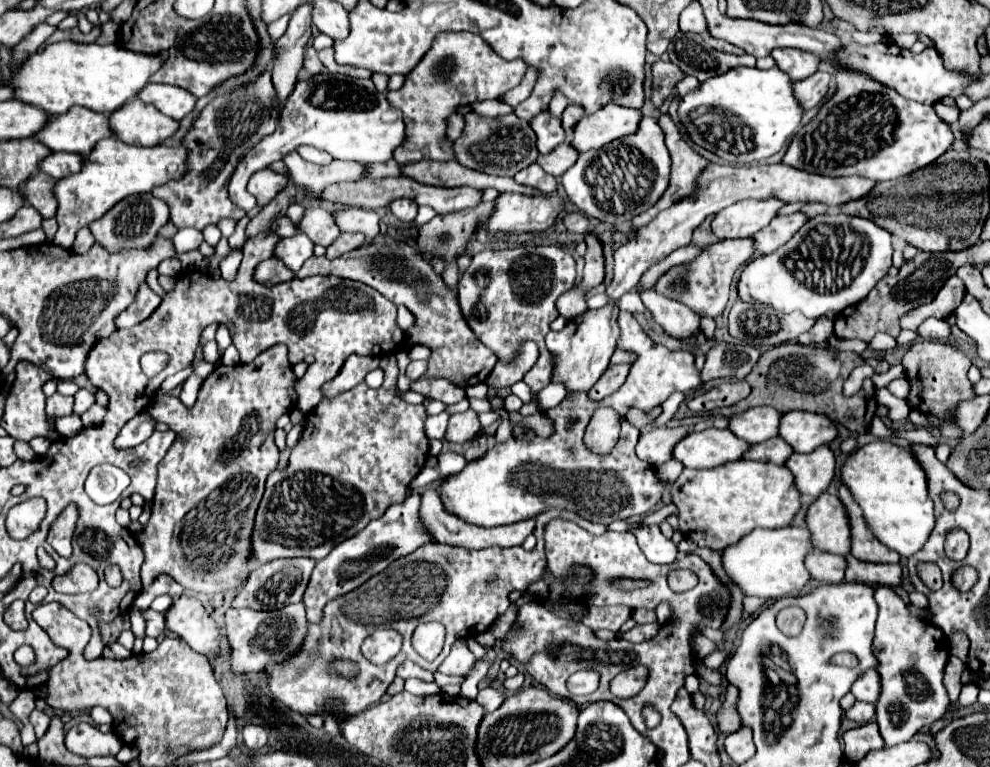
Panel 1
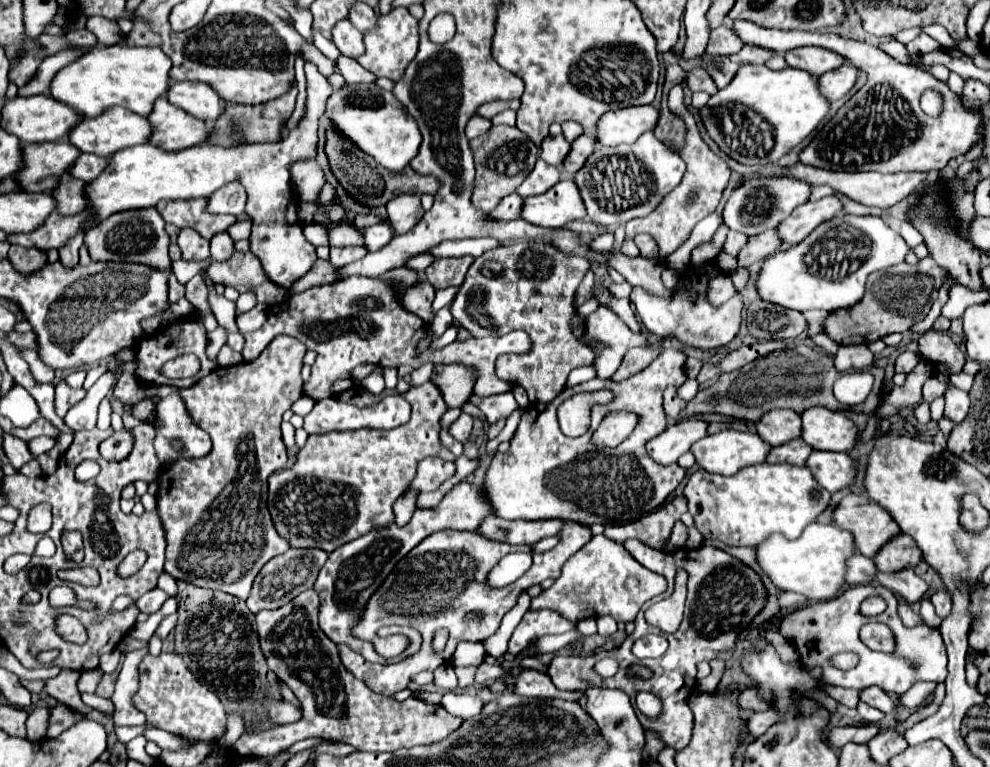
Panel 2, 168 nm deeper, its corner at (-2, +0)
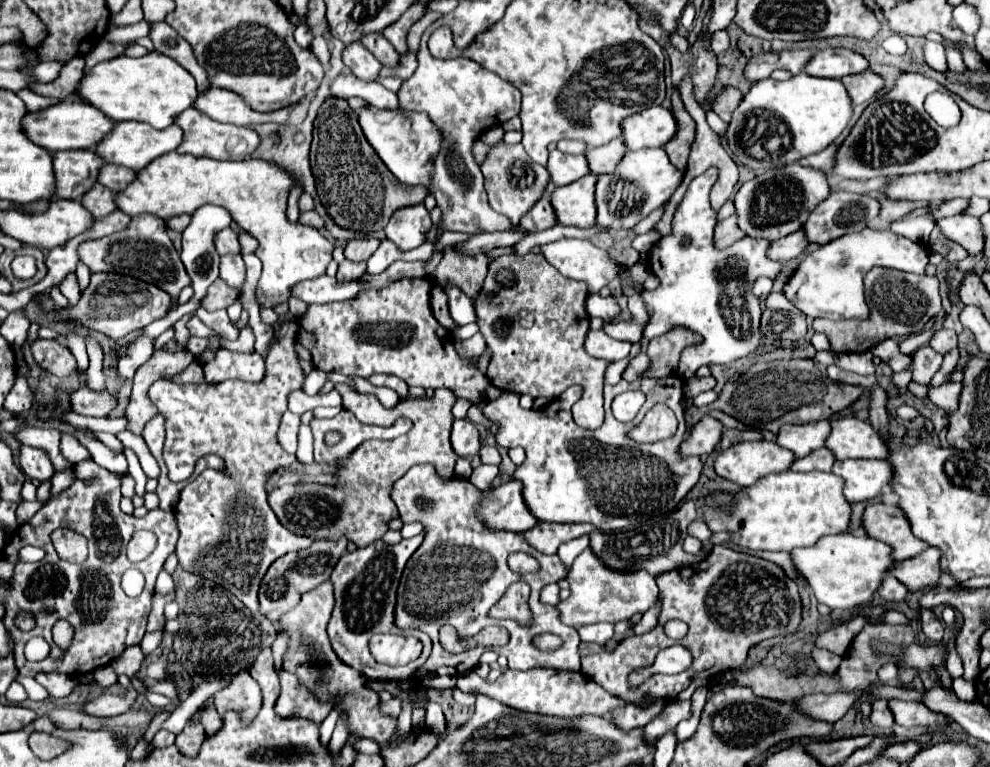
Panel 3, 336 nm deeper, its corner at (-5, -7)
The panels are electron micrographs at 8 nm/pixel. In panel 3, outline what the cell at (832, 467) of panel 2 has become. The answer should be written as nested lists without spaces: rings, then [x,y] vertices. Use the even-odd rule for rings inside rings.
[[[843,460],[833,466],[833,474],[845,480],[843,494],[849,502],[873,500],[893,478],[887,460]]]

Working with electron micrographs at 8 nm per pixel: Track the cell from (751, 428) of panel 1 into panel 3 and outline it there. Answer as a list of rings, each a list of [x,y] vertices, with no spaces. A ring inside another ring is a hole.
[[[819,420],[815,424],[801,426],[783,426],[777,434],[777,444],[795,452],[797,458],[803,458],[813,450],[823,448],[829,434],[831,434],[829,420]]]

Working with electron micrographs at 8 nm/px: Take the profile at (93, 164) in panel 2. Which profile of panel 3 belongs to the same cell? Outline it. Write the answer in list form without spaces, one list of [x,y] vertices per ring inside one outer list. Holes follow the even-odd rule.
[[[105,164],[103,172],[99,174],[99,184],[111,188],[113,192],[121,192],[123,188],[127,188],[127,184],[131,180],[135,180],[137,172],[131,172],[129,168],[117,166],[117,164]]]

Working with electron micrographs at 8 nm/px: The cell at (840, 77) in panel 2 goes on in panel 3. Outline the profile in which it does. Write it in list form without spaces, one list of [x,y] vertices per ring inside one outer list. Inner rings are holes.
[[[865,70],[865,72],[859,72],[859,74],[849,74],[849,76],[843,76],[841,82],[847,86],[847,92],[851,96],[851,100],[855,104],[861,104],[861,102],[867,102],[871,100],[875,94],[879,94],[885,86],[885,80],[881,74],[875,74],[871,70]]]

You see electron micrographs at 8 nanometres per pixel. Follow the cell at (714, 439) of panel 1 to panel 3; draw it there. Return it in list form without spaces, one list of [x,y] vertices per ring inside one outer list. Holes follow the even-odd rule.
[[[741,442],[723,450],[715,460],[715,472],[739,486],[751,486],[773,472],[787,472],[795,460],[777,442]]]

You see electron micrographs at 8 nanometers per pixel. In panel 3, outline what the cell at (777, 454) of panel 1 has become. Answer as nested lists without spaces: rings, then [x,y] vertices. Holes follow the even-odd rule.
[[[819,448],[819,450],[811,452],[809,456],[795,460],[791,470],[793,472],[811,472],[811,470],[831,472],[833,464],[835,464],[835,454],[829,448]]]

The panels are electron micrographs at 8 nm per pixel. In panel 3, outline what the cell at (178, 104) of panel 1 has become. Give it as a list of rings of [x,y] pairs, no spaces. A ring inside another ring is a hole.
[[[211,88],[207,94],[201,94],[195,102],[195,108],[205,112],[217,122],[227,122],[235,126],[251,126],[269,122],[267,114],[255,112],[237,92],[223,90],[223,88]]]

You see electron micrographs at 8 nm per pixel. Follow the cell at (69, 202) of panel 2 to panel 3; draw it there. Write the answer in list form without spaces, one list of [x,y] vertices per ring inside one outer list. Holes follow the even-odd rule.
[[[95,184],[95,186],[81,198],[81,202],[83,202],[83,206],[85,206],[95,218],[103,218],[103,216],[107,216],[107,214],[111,214],[111,212],[117,210],[113,196],[115,196],[115,194],[113,194],[109,188],[103,188],[101,184]]]

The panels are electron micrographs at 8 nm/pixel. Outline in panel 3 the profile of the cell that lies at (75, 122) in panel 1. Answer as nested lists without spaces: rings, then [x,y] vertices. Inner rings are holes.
[[[119,122],[113,128],[113,132],[101,140],[101,144],[97,146],[97,152],[107,164],[119,164],[119,166],[125,166],[131,170],[141,170],[155,158],[177,150],[181,146],[181,142],[183,142],[183,130],[175,124],[165,130],[157,130],[157,128],[151,128],[149,124]]]

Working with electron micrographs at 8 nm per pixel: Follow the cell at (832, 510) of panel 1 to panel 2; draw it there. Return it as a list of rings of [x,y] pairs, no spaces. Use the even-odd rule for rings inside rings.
[[[846,495],[832,511],[832,521],[854,535],[856,551],[872,557],[886,541],[900,533],[898,525],[892,521],[878,503],[864,495]]]

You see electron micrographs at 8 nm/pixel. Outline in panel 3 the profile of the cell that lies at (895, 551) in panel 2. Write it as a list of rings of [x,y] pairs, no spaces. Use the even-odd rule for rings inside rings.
[[[927,548],[921,556],[903,560],[897,564],[893,570],[893,576],[903,582],[911,592],[919,592],[929,586],[937,586],[941,578],[941,568],[939,568],[941,552],[937,548]]]

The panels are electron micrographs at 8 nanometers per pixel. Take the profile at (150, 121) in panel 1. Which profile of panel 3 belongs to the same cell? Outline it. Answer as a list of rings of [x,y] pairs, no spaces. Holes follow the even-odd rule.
[[[189,108],[183,114],[179,114],[177,118],[179,118],[177,124],[185,132],[183,144],[179,146],[177,152],[185,152],[185,154],[193,154],[193,156],[207,156],[207,158],[215,158],[215,160],[243,160],[243,158],[249,158],[255,152],[255,148],[259,146],[259,134],[253,128],[215,122],[207,114],[199,112],[197,108]]]

